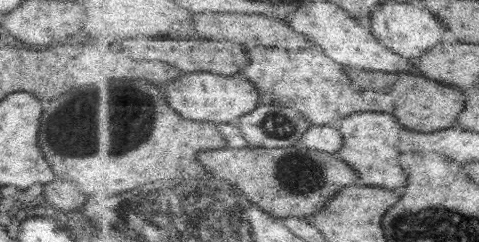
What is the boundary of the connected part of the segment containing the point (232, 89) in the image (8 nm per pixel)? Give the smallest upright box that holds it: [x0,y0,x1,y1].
[167,72,259,123]

